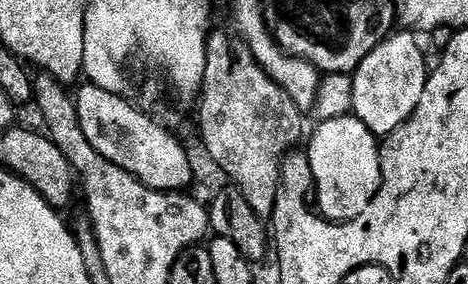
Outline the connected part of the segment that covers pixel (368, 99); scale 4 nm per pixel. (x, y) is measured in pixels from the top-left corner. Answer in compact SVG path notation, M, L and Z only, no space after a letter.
M398 30L395 36L387 35L359 62L352 73L352 112L368 130L385 138L409 118L420 102L428 75L428 63L422 57L419 37L410 30Z

